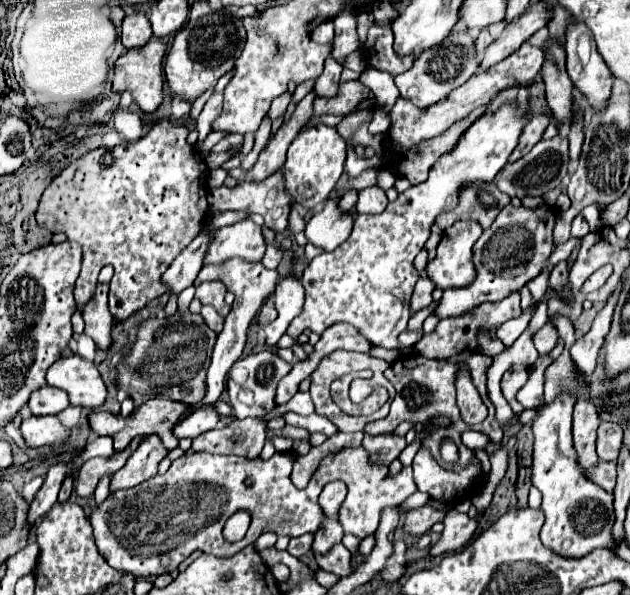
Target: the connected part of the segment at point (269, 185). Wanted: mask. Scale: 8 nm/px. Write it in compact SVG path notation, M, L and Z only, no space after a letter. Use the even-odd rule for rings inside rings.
M282 172L272 174L270 178L266 178L260 184L254 182L240 182L234 188L228 186L220 186L220 188L210 188L208 194L208 206L210 210L216 212L226 212L226 210L242 210L242 212L254 212L254 214L262 214L264 224L274 230L274 232L284 232L288 228L288 212L290 212L290 202L292 198L286 194L284 190L284 178Z

